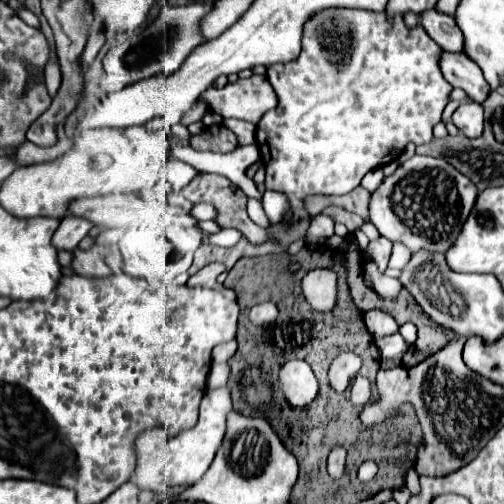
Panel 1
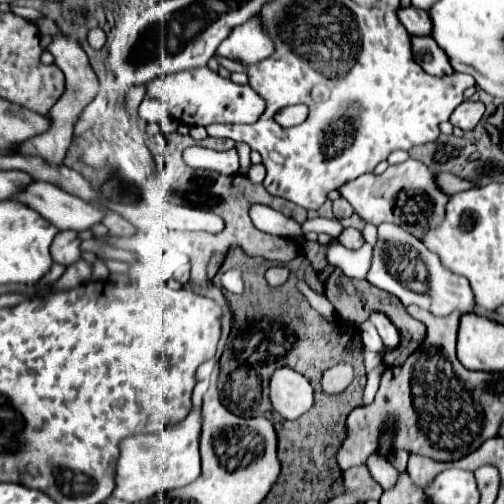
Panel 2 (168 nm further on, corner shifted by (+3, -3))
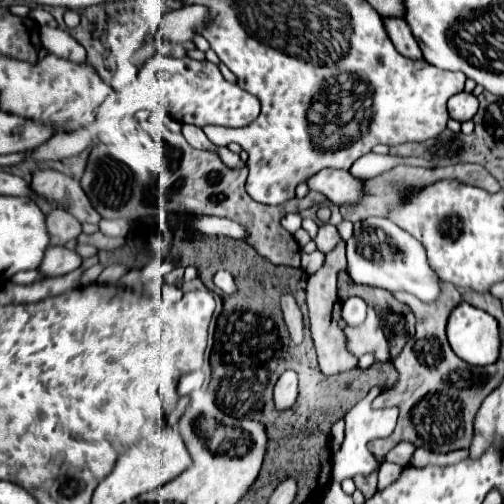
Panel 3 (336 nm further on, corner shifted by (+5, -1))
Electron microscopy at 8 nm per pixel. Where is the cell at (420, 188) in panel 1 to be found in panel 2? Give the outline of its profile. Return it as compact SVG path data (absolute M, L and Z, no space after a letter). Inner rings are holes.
M408 159L400 165L390 165L382 175L360 175L360 179L354 179L352 183L340 187L340 193L344 199L350 201L350 205L364 223L376 227L382 223L394 223L418 239L422 239L426 233L422 225L436 227L444 221L446 203L450 199L450 195L440 189L436 173L416 159Z

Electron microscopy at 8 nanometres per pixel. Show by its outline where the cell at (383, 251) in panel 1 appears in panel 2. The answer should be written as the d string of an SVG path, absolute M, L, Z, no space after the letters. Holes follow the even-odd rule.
M346 229L338 239L348 249L360 249L364 245L364 237L362 237L362 233L358 229Z

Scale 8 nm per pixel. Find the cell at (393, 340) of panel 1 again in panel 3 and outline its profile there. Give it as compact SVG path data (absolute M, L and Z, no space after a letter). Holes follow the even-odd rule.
M348 297L342 301L342 319L348 325L358 325L366 317L366 303L360 297Z

